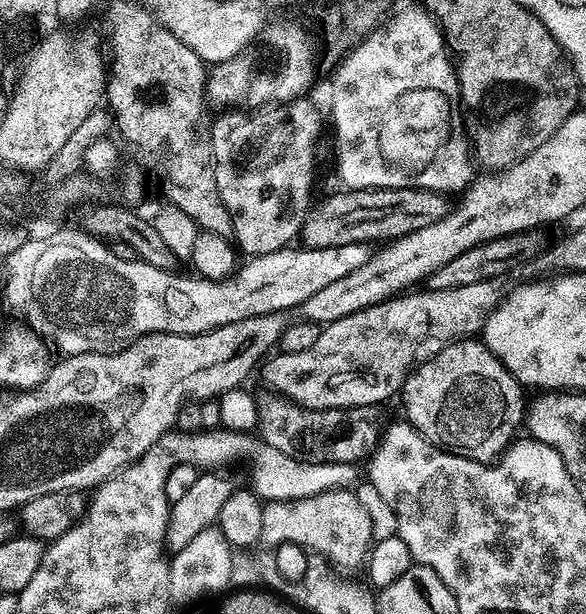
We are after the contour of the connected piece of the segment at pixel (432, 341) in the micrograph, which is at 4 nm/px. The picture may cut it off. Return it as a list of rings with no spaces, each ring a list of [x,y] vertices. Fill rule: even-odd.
[[[526,257],[515,260],[506,270],[497,275],[492,275],[490,278],[483,279],[482,281],[474,282],[471,285],[456,286],[450,290],[434,290],[427,289],[414,289],[399,295],[395,295],[380,303],[375,303],[374,306],[367,307],[366,309],[355,311],[354,313],[342,317],[338,321],[327,324],[321,330],[318,341],[314,341],[314,345],[310,345],[310,349],[306,349],[302,353],[290,353],[289,351],[280,351],[279,353],[272,353],[263,360],[262,366],[259,368],[260,375],[264,378],[264,383],[269,392],[277,395],[284,396],[292,403],[297,403],[300,407],[309,407],[310,409],[338,409],[339,407],[369,407],[383,404],[384,399],[390,398],[395,392],[396,394],[403,388],[405,380],[408,379],[409,373],[413,368],[429,360],[430,357],[436,356],[446,345],[455,342],[457,339],[471,338],[479,334],[488,320],[490,314],[493,313],[495,308],[499,306],[505,296],[513,290],[515,286],[520,286],[521,283],[536,282],[539,279],[546,277],[538,271],[528,271],[528,260]]]

